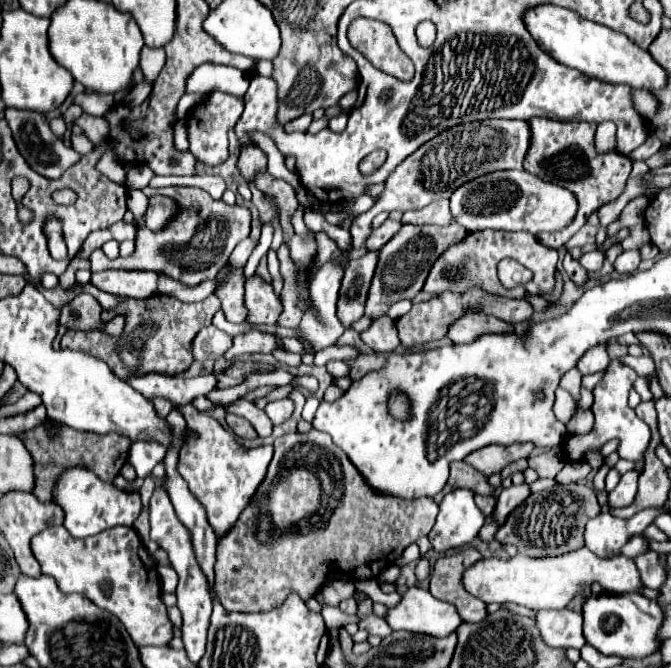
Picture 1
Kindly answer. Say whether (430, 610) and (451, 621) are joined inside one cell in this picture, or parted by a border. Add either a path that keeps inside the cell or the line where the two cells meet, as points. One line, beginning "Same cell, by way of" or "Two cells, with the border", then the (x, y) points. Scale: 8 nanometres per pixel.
Same cell, by way of (439, 621)

